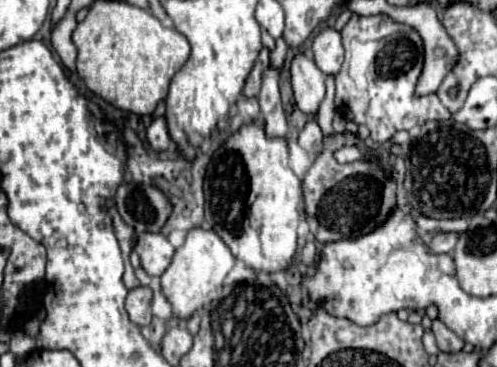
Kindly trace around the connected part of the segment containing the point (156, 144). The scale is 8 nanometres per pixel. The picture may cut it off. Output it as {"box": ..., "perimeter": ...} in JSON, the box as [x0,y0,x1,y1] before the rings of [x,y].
{"box":[148,118,170,150],"perimeter":[[[154,118],[154,122],[148,126],[148,142],[154,150],[166,150],[170,146],[170,134],[168,134],[168,126],[166,126],[166,118]]]}

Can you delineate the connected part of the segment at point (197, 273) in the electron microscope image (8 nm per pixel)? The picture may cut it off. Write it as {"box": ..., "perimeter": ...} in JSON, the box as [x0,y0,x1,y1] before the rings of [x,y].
{"box":[160,228,236,318],"perimeter":[[[192,228],[186,236],[184,246],[180,246],[174,252],[172,264],[166,268],[166,272],[160,276],[162,280],[162,290],[168,298],[168,302],[172,304],[172,312],[178,318],[188,318],[194,314],[196,308],[204,306],[206,296],[216,290],[226,274],[232,270],[232,266],[236,264],[234,254],[230,252],[230,248],[224,244],[224,240],[210,228]]]}

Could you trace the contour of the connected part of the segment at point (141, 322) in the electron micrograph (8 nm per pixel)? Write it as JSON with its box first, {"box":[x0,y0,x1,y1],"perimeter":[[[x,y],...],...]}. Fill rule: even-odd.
{"box":[126,286,152,328],"perimeter":[[[140,286],[140,288],[134,288],[128,292],[128,298],[126,298],[126,312],[128,312],[128,318],[132,324],[144,328],[150,324],[152,320],[152,314],[150,314],[150,290]]]}

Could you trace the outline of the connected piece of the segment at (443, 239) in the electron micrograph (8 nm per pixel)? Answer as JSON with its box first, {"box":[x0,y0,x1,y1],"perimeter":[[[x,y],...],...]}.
{"box":[430,232,458,254],"perimeter":[[[438,232],[430,242],[430,252],[434,252],[434,254],[450,252],[456,246],[456,240],[458,240],[456,232]]]}

